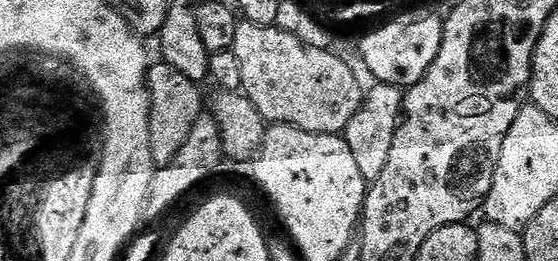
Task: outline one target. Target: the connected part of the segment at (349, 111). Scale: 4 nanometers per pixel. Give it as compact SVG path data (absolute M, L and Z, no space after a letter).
M245 20L237 21L234 44L231 50L238 56L242 68L242 92L258 108L265 123L296 126L299 130L315 134L343 135L344 129L354 120L358 108L364 103L365 87L360 87L356 74L345 59L330 51L304 45L291 29L279 30L279 25L256 26Z

